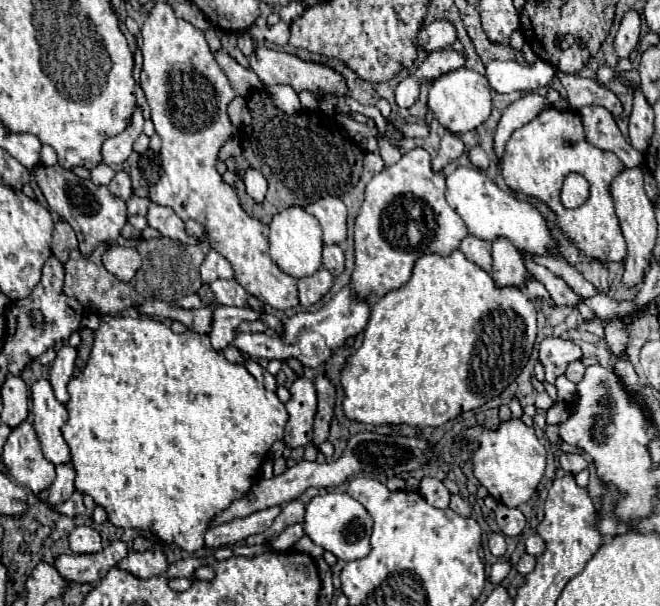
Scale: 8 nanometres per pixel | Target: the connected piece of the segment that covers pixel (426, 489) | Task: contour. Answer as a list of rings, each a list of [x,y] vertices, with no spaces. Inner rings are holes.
[[[425,476],[421,480],[419,492],[435,508],[447,508],[449,506],[449,490],[443,486],[441,480],[435,480],[435,478]]]

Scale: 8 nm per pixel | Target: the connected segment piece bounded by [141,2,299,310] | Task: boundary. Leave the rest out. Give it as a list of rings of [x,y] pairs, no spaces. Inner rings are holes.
[[[157,2],[153,10],[149,12],[143,28],[143,72],[141,72],[141,86],[145,90],[147,102],[151,106],[151,120],[155,124],[155,132],[161,136],[161,164],[163,164],[163,176],[153,186],[151,202],[169,206],[181,220],[195,220],[205,228],[207,244],[223,254],[233,270],[235,280],[245,288],[247,294],[253,294],[259,302],[275,308],[275,310],[287,310],[299,304],[297,298],[297,278],[287,276],[269,256],[269,226],[259,222],[257,218],[249,216],[243,206],[239,204],[237,192],[233,186],[223,182],[223,176],[217,172],[217,156],[221,146],[227,138],[235,134],[235,128],[231,126],[227,118],[227,104],[235,98],[235,90],[231,88],[225,72],[219,68],[219,64],[213,58],[213,52],[209,50],[205,36],[199,28],[189,24],[187,20],[175,16],[175,10],[169,2]]]

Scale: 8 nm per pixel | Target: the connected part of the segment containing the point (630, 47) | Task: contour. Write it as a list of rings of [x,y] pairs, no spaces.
[[[631,10],[621,20],[621,28],[615,36],[615,56],[629,58],[629,54],[637,48],[637,38],[639,38],[639,14]]]

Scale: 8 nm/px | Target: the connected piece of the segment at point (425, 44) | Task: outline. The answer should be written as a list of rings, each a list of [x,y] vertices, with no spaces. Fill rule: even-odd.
[[[435,20],[429,26],[423,26],[417,36],[417,46],[429,52],[451,46],[457,40],[457,30],[449,20]]]

